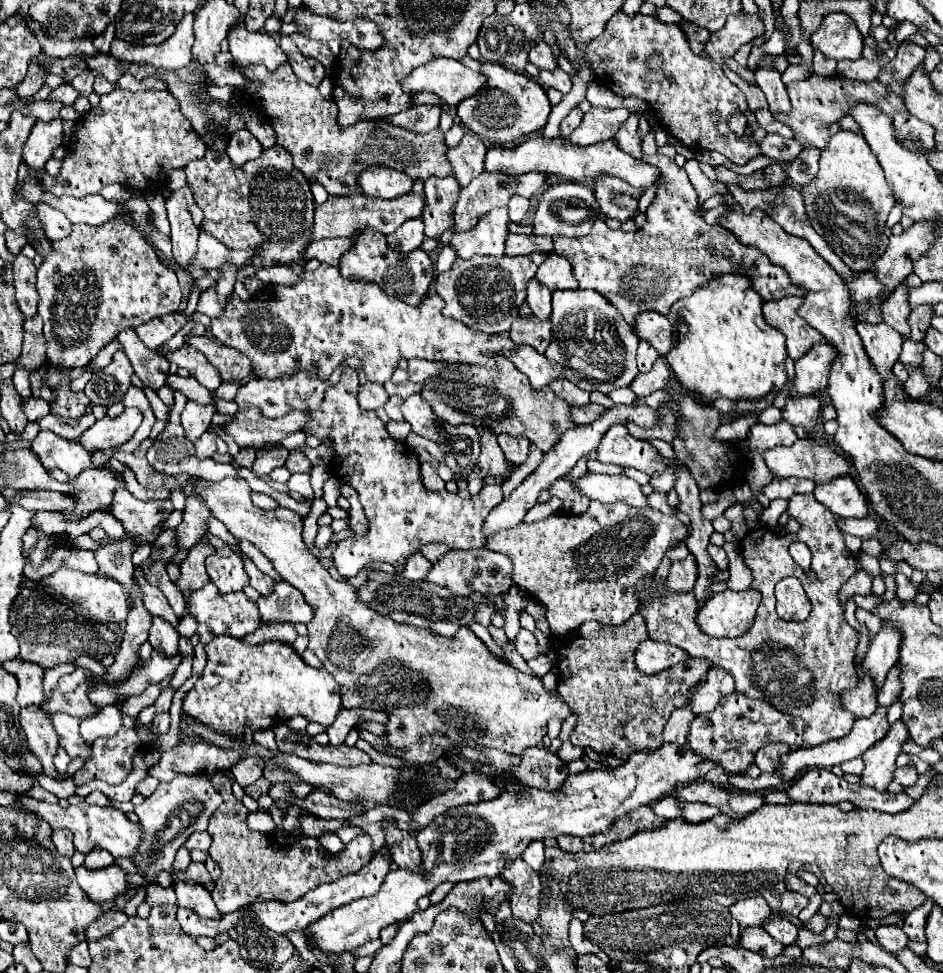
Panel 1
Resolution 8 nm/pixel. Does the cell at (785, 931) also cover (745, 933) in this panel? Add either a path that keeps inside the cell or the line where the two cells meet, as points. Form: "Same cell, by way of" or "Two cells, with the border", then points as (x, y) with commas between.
Two cells, with the border (761, 927), (764, 930), (766, 930), (766, 932), (768, 932), (768, 934), (770, 934), (772, 938), (775, 938), (778, 942), (781, 942), (785, 947)

